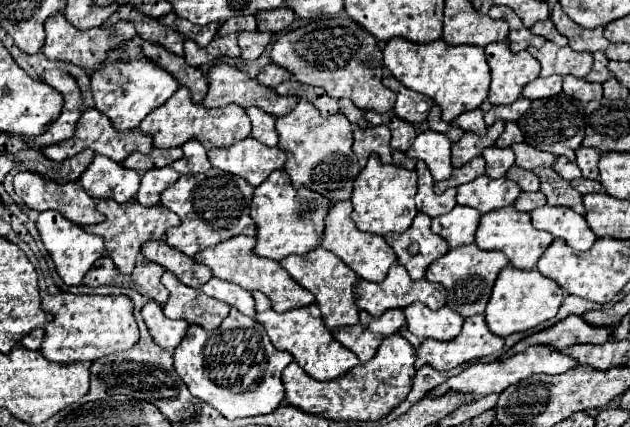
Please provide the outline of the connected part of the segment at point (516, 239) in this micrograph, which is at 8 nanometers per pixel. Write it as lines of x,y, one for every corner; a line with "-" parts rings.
513,206
499,208
499,210
493,210
493,212
483,214
481,216
481,224
479,224
475,236
477,236
475,238
475,244
481,250
501,250
501,252
505,252
507,258
509,258
509,262
515,268
519,268
519,270
533,270
535,264
537,264
537,260
541,258
541,254
547,250
549,242
553,240
551,234
547,234
543,230
537,230
531,224
529,214
519,212

